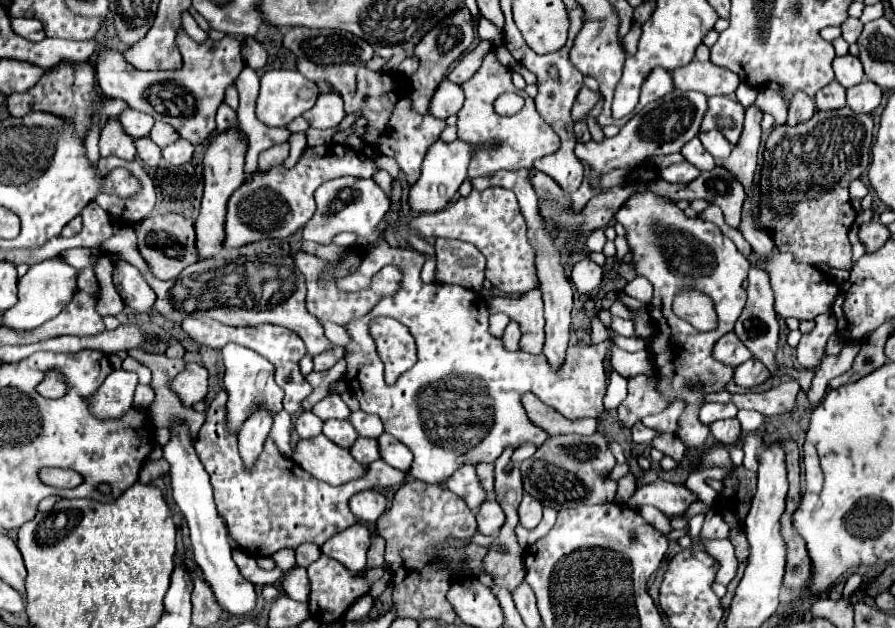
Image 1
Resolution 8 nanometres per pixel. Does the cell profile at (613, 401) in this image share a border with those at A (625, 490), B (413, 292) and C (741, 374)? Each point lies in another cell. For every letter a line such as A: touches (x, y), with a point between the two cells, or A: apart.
A: apart
B: touches (605, 390)
C: apart

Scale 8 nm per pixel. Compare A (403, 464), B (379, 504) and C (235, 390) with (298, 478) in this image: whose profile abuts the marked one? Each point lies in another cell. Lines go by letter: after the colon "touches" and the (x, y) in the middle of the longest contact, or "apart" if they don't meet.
A: touches (393, 465)
B: touches (353, 495)
C: touches (226, 413)

